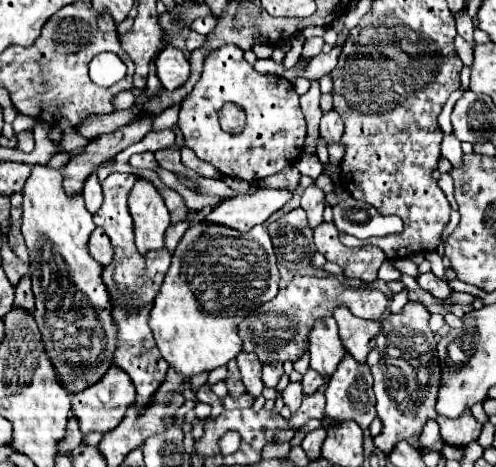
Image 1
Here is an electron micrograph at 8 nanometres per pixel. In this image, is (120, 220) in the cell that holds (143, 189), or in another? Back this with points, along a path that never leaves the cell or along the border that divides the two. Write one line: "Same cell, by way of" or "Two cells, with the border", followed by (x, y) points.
Two cells, with the border (137, 179), (128, 197), (128, 211), (133, 219), (133, 234), (137, 250), (142, 255), (145, 255), (148, 251), (161, 249), (165, 246)

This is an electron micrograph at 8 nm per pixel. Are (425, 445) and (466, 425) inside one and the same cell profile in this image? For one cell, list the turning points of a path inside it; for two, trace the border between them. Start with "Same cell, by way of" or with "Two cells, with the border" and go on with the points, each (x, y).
Two cells, with the border (437, 417), (437, 422), (440, 426), (440, 435), (443, 436), (444, 441), (447, 444)

